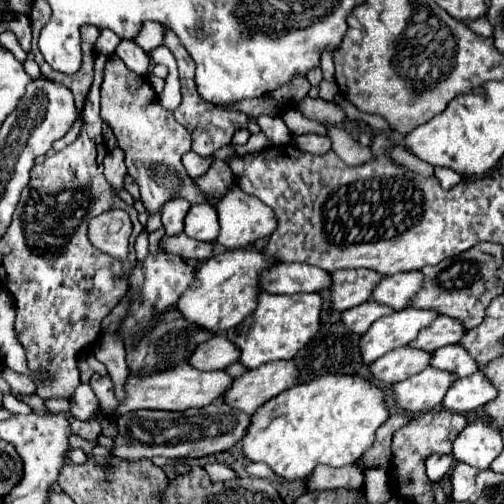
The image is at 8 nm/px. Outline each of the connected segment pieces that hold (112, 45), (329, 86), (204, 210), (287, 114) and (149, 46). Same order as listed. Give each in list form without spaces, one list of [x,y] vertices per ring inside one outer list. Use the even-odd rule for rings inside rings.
[[[101,30],[101,36],[97,40],[97,52],[99,54],[105,54],[105,56],[111,56],[115,52],[115,48],[119,46],[121,40],[117,40],[117,34],[111,32],[111,30]]]
[[[321,82],[319,84],[319,96],[325,100],[325,102],[333,102],[335,100],[335,94],[337,94],[337,86],[333,82]]]
[[[211,204],[191,206],[185,218],[185,234],[195,240],[215,242],[215,238],[219,236],[219,222],[215,208]]]
[[[285,108],[281,112],[281,118],[283,118],[283,122],[287,124],[287,128],[289,128],[289,132],[293,136],[301,136],[301,134],[321,134],[321,136],[327,136],[327,128],[323,124],[305,118],[303,114],[299,114],[293,108]]]
[[[145,22],[143,26],[141,26],[141,30],[139,30],[139,34],[133,38],[133,42],[137,44],[137,46],[141,46],[147,54],[151,52],[151,50],[155,50],[157,46],[163,46],[163,38],[165,38],[165,26],[161,24],[161,22]]]

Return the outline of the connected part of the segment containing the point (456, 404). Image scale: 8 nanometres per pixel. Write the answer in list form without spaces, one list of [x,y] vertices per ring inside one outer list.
[[[475,372],[469,378],[455,380],[455,386],[447,390],[441,406],[451,412],[471,412],[481,408],[491,398],[495,398],[495,388],[487,382],[487,378],[483,378],[481,372]]]

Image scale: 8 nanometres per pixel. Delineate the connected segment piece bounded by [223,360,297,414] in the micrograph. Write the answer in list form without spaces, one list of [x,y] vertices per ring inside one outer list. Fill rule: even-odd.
[[[279,360],[271,364],[263,364],[259,368],[247,370],[237,376],[229,390],[223,394],[223,402],[231,408],[251,414],[257,406],[291,388],[295,382],[295,366],[291,360]]]

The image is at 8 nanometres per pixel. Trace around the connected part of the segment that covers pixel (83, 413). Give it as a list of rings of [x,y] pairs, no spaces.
[[[85,382],[77,386],[73,396],[69,398],[69,404],[71,404],[71,412],[79,420],[87,420],[99,412],[99,400],[95,398],[95,392],[91,390],[91,386]]]

